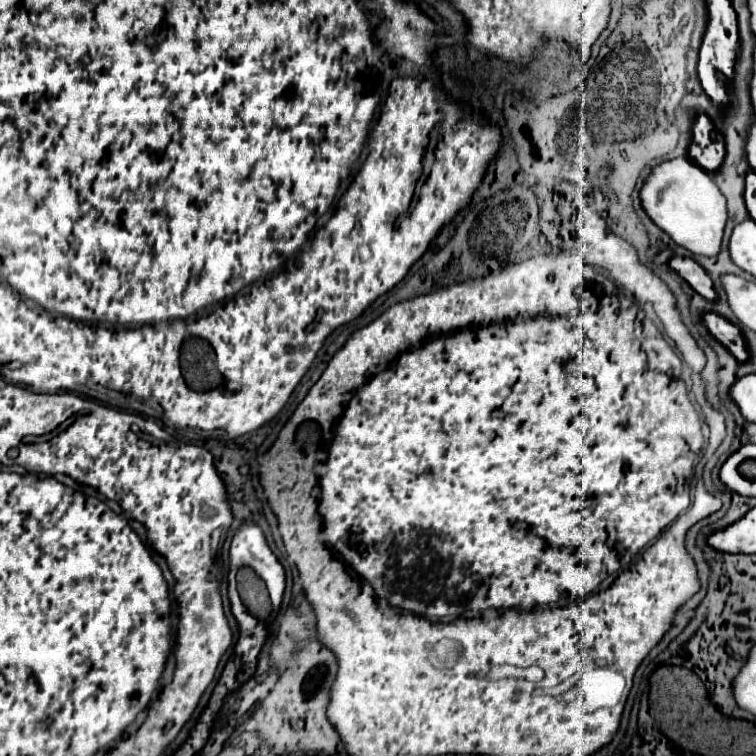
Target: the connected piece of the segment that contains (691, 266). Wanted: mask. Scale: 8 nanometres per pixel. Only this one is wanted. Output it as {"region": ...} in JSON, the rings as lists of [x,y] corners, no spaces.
{"region":[[[673,256],[669,260],[669,268],[675,270],[697,294],[705,296],[707,300],[715,300],[717,298],[711,278],[707,276],[707,272],[695,260],[683,258],[683,256]]]}

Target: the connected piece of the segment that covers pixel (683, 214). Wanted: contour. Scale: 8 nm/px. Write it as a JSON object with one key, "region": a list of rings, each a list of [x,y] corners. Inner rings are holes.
{"region":[[[685,156],[657,164],[639,190],[641,206],[647,216],[665,230],[679,246],[693,254],[715,256],[721,248],[723,228],[727,222],[725,196],[709,174]]]}

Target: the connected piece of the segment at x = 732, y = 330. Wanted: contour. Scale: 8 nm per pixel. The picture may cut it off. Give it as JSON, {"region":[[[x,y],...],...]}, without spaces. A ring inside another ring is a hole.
{"region":[[[705,312],[703,314],[703,324],[705,328],[709,330],[709,334],[721,342],[739,362],[741,360],[747,360],[747,352],[745,352],[745,342],[743,342],[743,336],[741,336],[741,330],[729,322],[727,318],[715,314],[715,312]]]}

